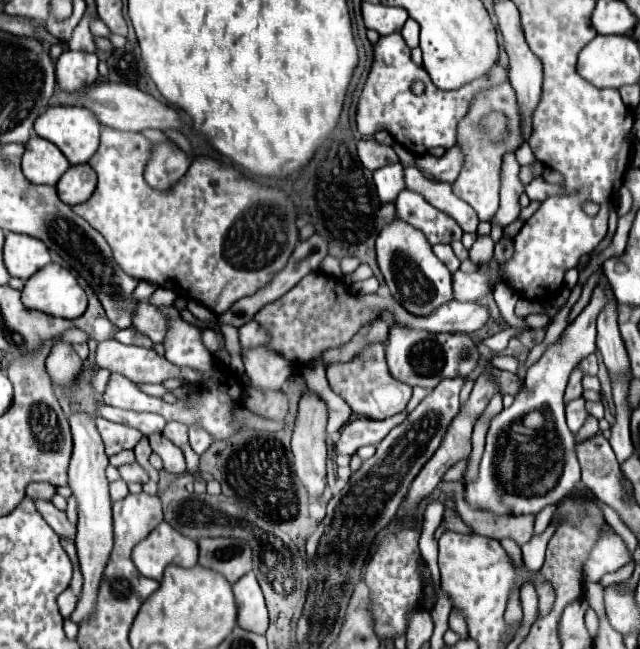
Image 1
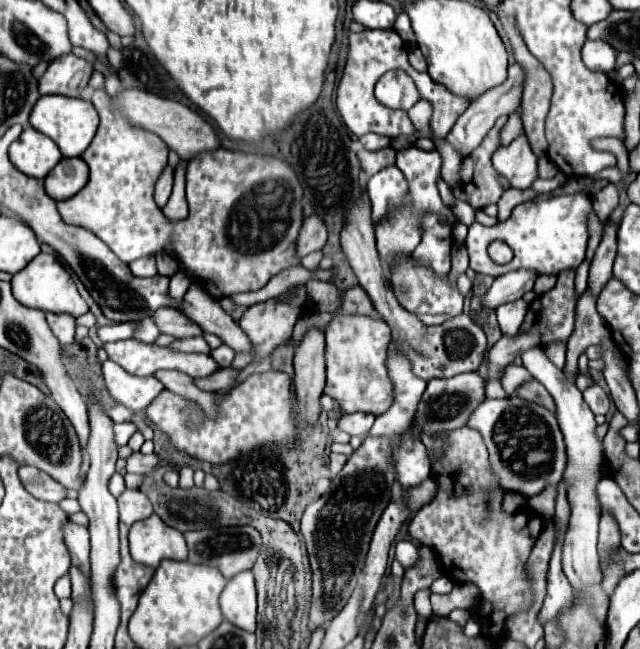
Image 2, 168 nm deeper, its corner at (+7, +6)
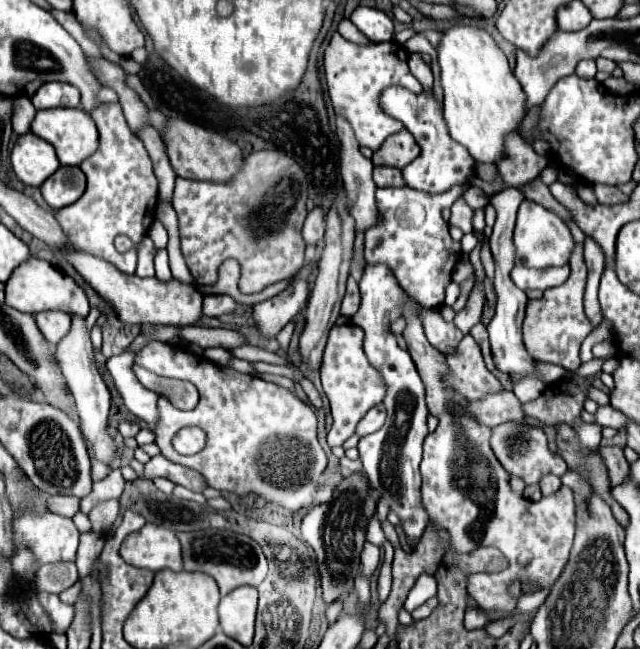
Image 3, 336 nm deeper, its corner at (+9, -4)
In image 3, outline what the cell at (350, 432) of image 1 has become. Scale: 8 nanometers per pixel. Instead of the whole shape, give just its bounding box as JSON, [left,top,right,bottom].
[355,404,385,436]

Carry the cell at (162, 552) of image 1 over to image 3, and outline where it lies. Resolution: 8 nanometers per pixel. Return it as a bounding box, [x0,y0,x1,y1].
[121,524,183,572]

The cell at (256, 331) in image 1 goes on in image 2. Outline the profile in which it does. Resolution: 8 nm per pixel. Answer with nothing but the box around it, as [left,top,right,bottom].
[239,286,307,362]

